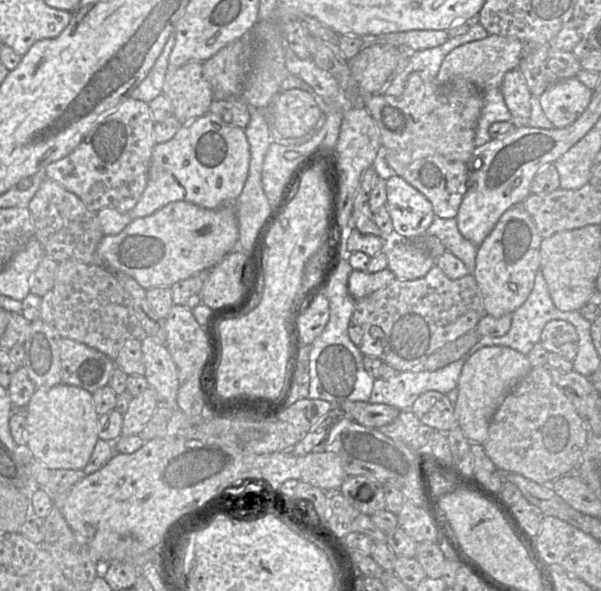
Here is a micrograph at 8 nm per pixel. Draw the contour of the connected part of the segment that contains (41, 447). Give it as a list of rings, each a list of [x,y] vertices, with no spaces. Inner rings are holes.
[[[63,382],[49,389],[37,388],[23,412],[26,416],[26,446],[34,458],[50,470],[83,470],[86,467],[99,440],[99,415],[90,392]]]

